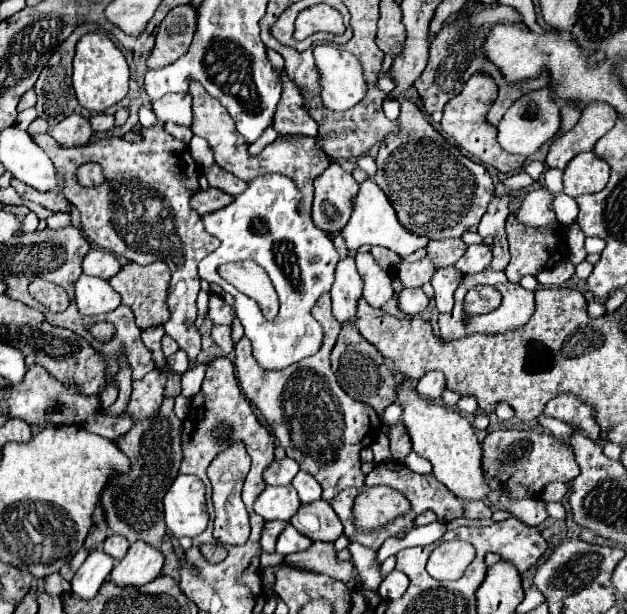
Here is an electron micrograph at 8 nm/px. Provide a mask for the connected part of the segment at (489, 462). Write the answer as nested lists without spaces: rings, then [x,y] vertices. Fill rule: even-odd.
[[[495,430],[485,436],[481,442],[483,458],[481,468],[491,482],[499,478],[501,492],[507,492],[509,500],[521,498],[535,498],[543,492],[543,488],[551,482],[565,482],[569,484],[579,476],[579,466],[575,462],[573,450],[563,446],[553,434],[539,434],[539,432],[525,432],[525,430]]]

